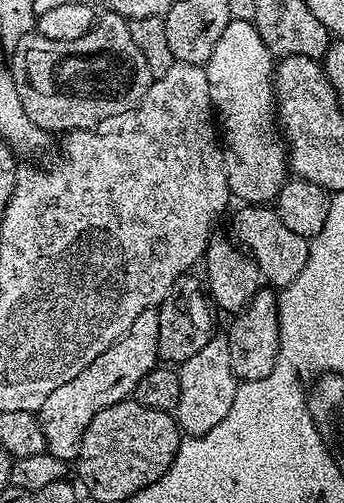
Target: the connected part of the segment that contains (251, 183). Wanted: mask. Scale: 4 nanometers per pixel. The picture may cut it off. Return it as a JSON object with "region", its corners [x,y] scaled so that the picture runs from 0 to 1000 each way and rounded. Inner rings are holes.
{"region":[[[674,36],[645,58],[599,139],[622,229],[645,262],[663,378],[721,408],[788,406],[828,362],[840,328],[831,286],[808,272],[797,111],[773,97],[741,44]]]}

